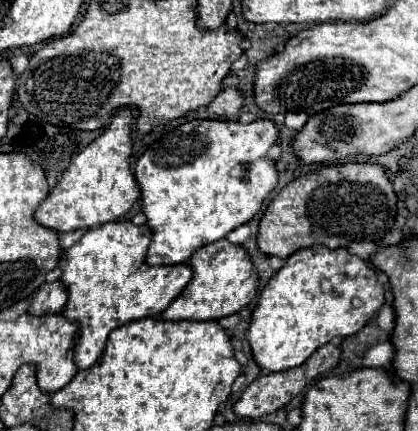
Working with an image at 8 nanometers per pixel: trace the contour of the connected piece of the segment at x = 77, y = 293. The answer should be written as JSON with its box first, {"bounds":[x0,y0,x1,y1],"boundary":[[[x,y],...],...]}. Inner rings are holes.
{"bounds":[59,221,189,369],"boundary":[[[113,221],[95,229],[65,249],[65,257],[59,261],[59,281],[69,291],[69,299],[61,309],[61,315],[79,323],[79,339],[75,343],[77,369],[89,369],[105,349],[107,335],[137,319],[159,317],[161,311],[185,289],[189,283],[189,265],[149,267],[145,265],[145,251],[151,241],[151,231],[145,225],[133,225],[131,221]]]}

